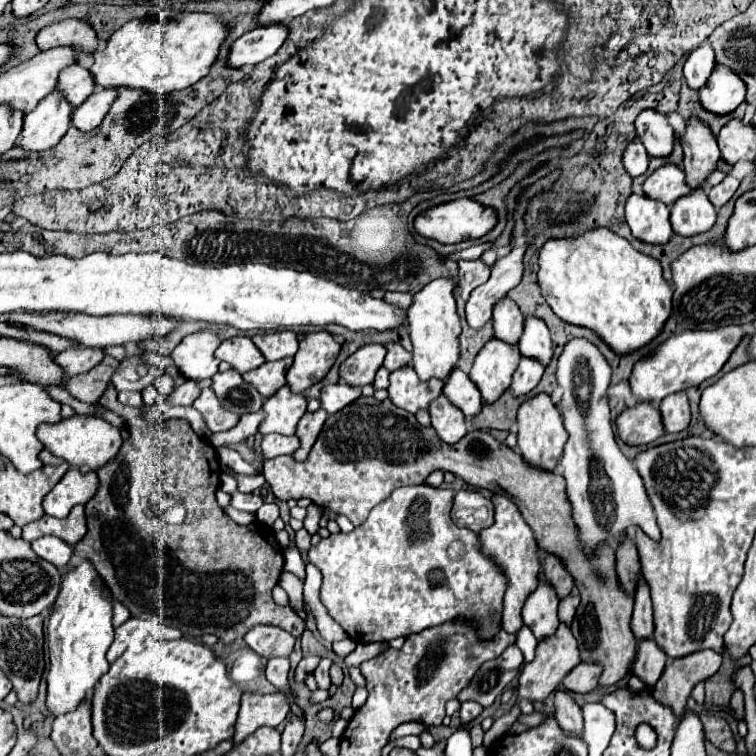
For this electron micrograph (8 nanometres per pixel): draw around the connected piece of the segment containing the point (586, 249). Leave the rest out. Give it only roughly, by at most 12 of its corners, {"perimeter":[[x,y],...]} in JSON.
{"perimeter":[[608,227],[550,239],[554,313],[626,355],[672,313],[658,259]]}

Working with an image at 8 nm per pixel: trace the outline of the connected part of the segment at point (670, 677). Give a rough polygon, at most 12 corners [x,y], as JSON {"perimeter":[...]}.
{"perimeter":[[710,649],[674,659],[652,695],[686,711],[696,683],[718,671],[722,655]]}

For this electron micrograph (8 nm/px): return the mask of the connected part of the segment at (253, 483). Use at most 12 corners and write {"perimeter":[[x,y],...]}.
{"perimeter":[[238,475],[238,491],[252,493],[264,485],[262,475]]}

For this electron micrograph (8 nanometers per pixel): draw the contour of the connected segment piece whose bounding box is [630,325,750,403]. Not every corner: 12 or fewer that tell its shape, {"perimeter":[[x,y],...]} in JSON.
{"perimeter":[[750,329],[684,331],[630,375],[636,403],[716,375]]}

